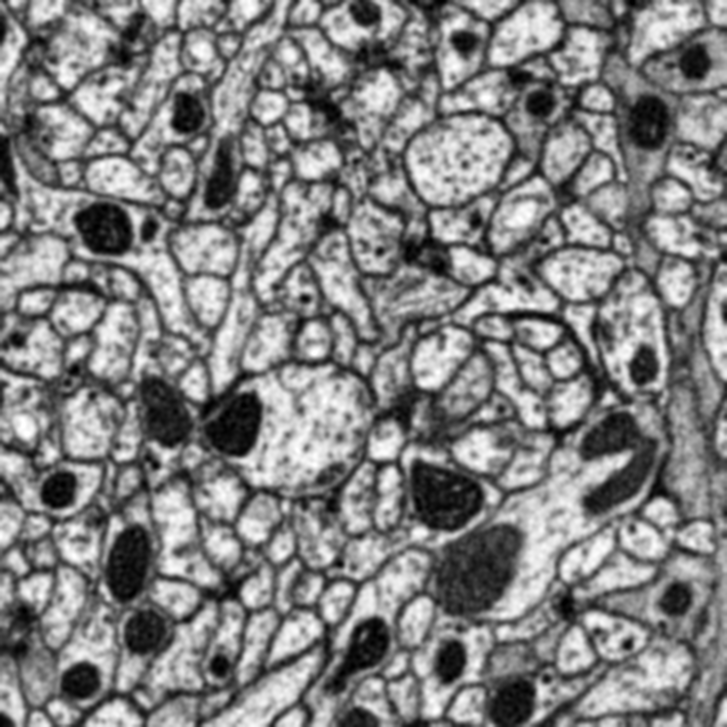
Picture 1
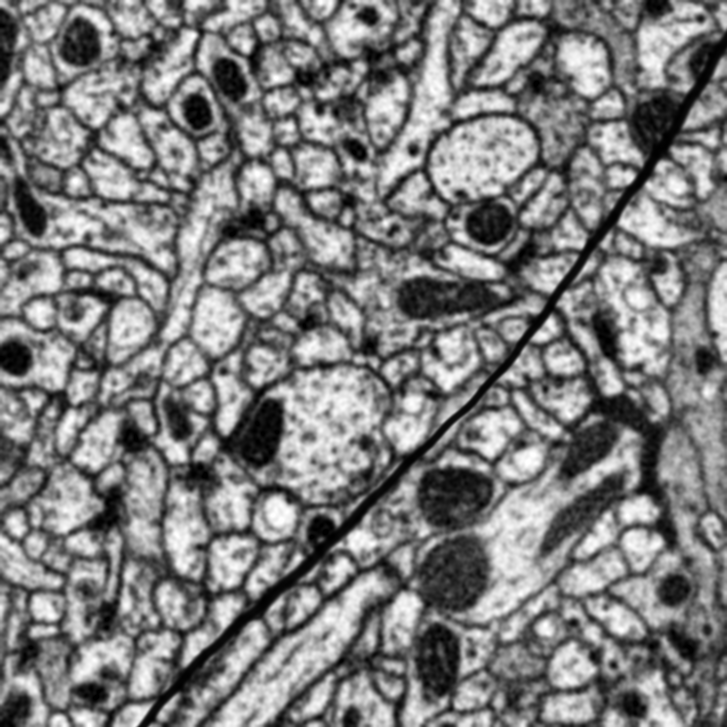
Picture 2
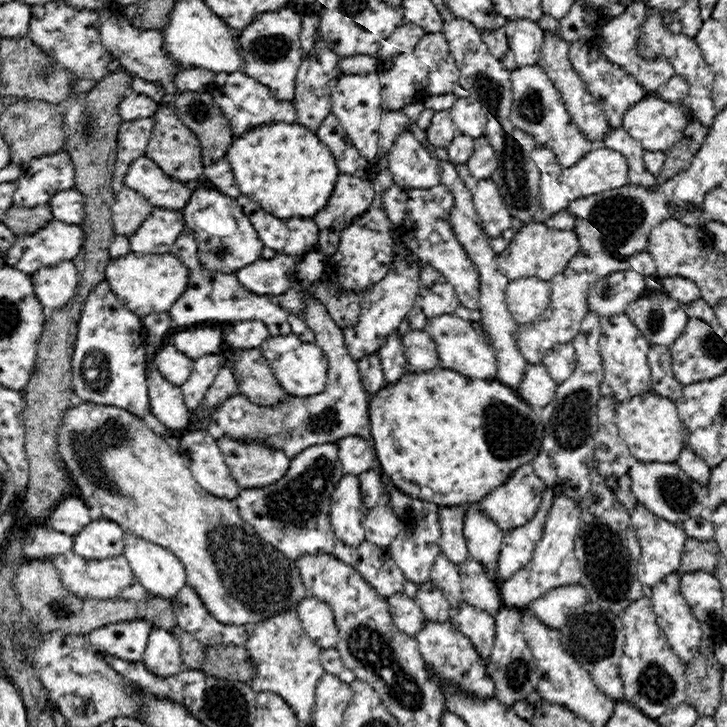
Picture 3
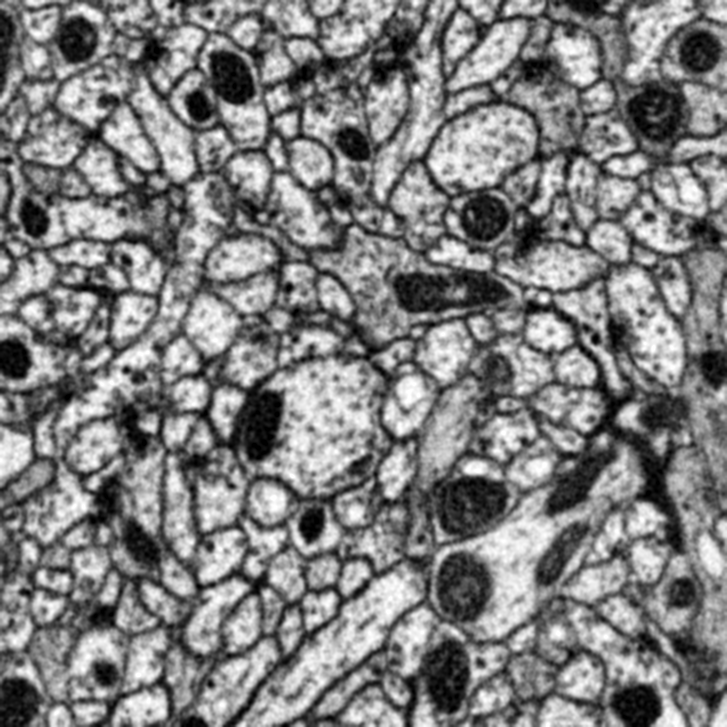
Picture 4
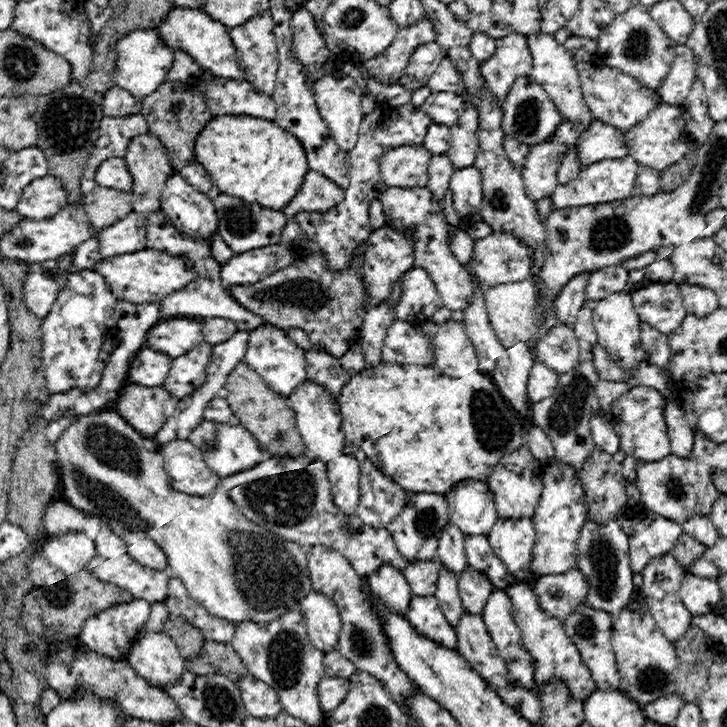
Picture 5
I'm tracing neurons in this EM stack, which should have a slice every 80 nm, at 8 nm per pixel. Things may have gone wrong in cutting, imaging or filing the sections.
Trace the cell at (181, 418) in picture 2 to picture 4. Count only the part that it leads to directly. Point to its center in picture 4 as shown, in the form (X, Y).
(175, 431)

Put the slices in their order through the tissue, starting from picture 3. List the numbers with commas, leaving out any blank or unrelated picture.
3, 1, 5, 2, 4

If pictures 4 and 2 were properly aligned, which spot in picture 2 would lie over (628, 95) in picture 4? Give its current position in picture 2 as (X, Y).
(638, 104)

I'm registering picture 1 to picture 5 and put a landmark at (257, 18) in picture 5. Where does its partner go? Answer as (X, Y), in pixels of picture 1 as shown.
(460, 13)

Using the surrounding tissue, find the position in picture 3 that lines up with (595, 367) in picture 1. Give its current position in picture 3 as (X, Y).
(139, 374)

